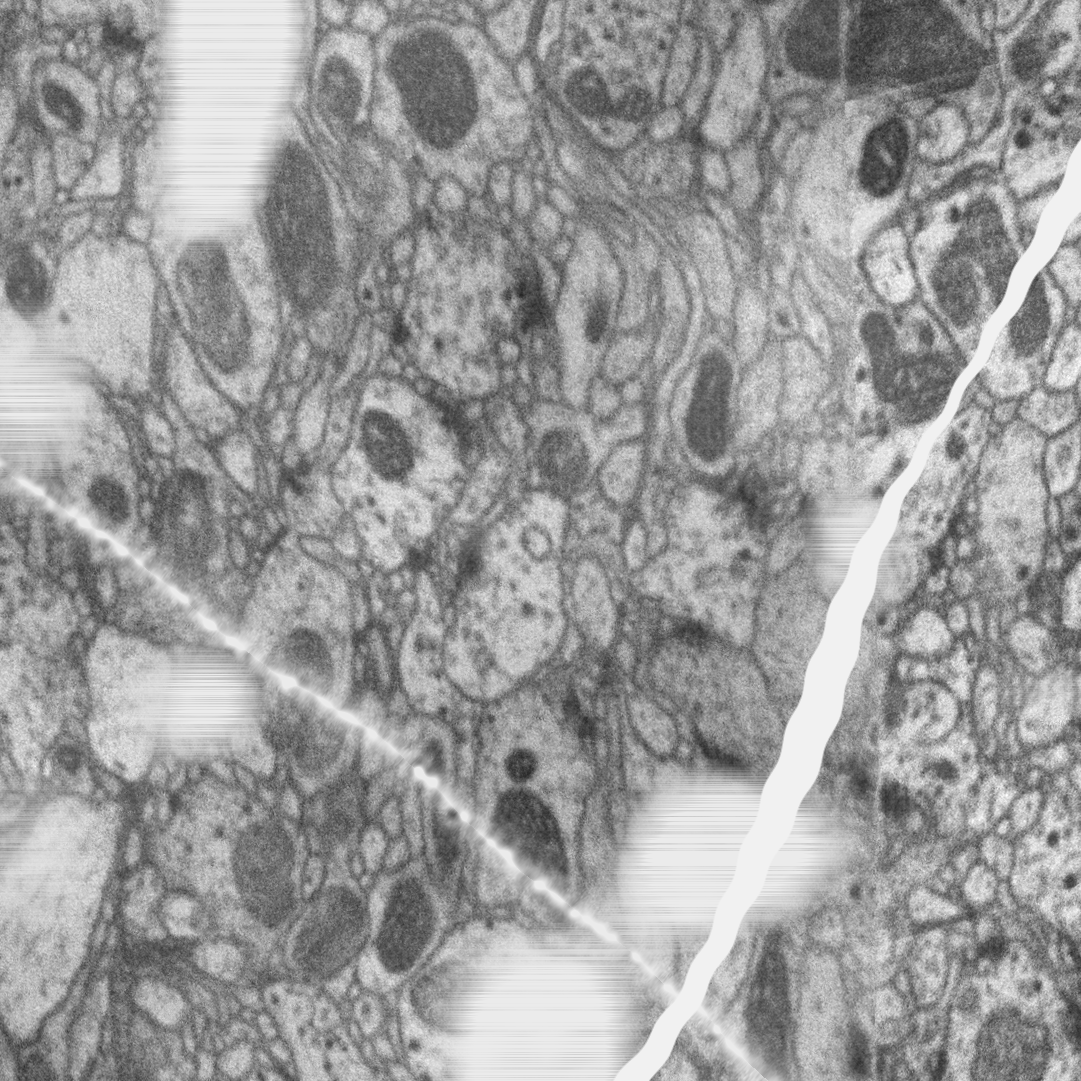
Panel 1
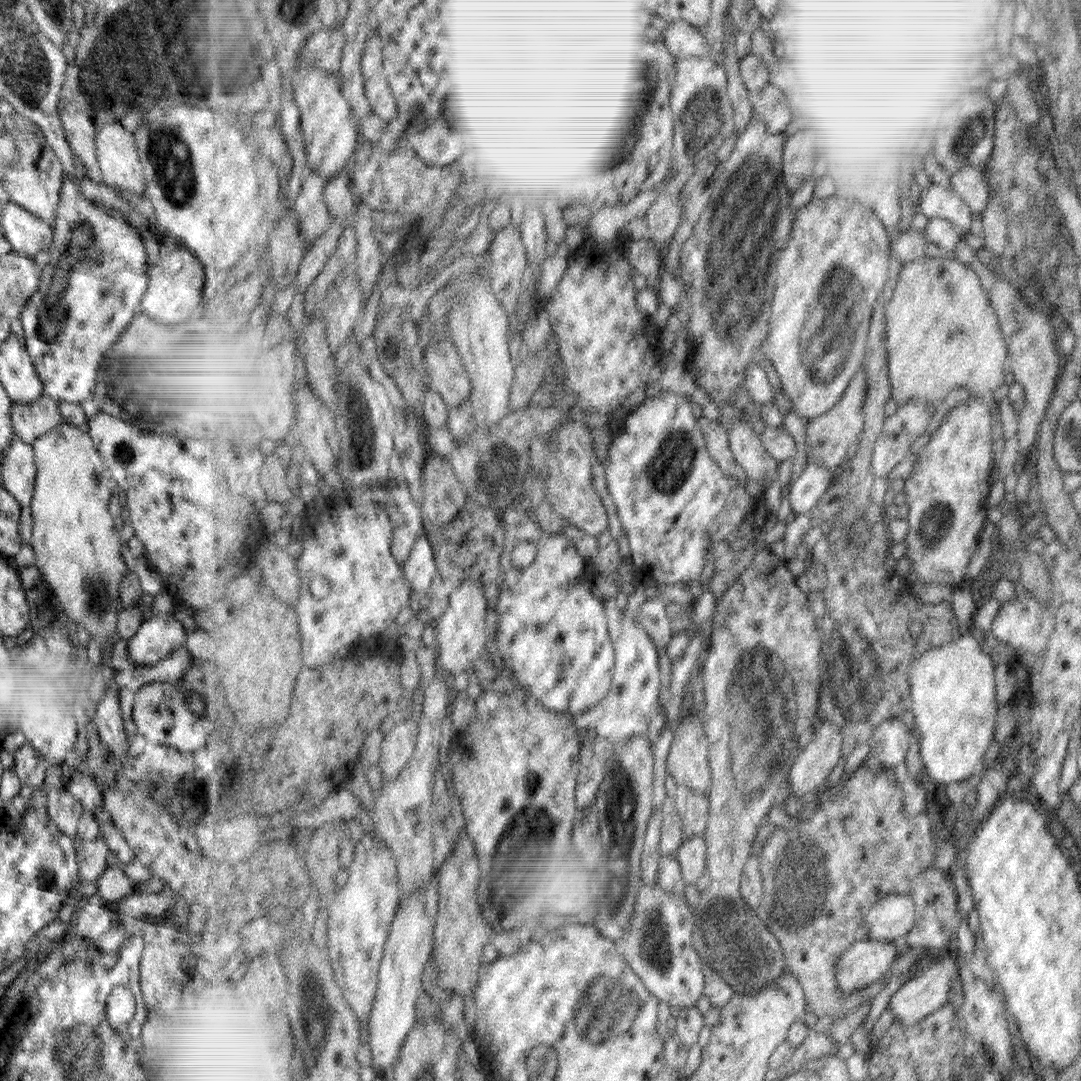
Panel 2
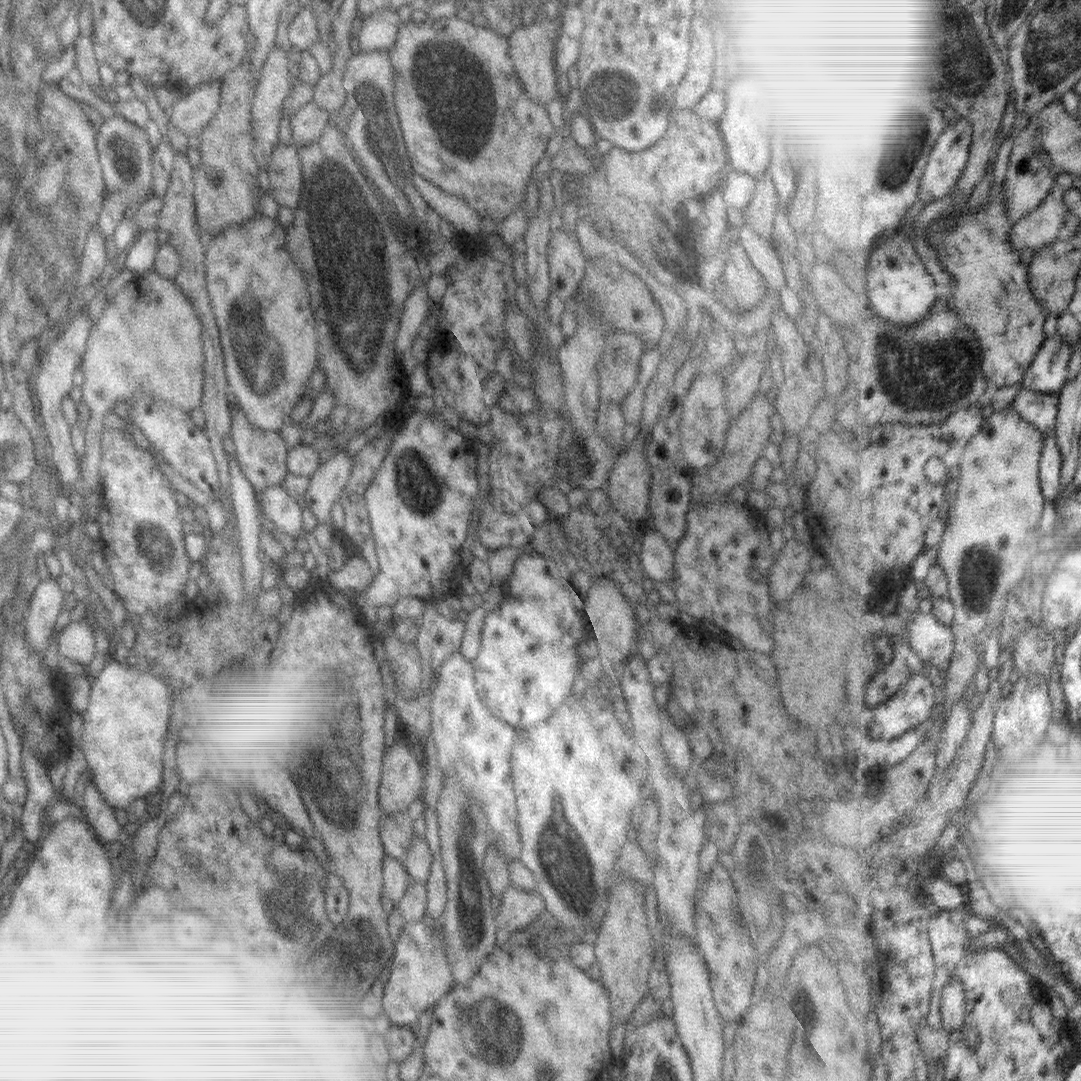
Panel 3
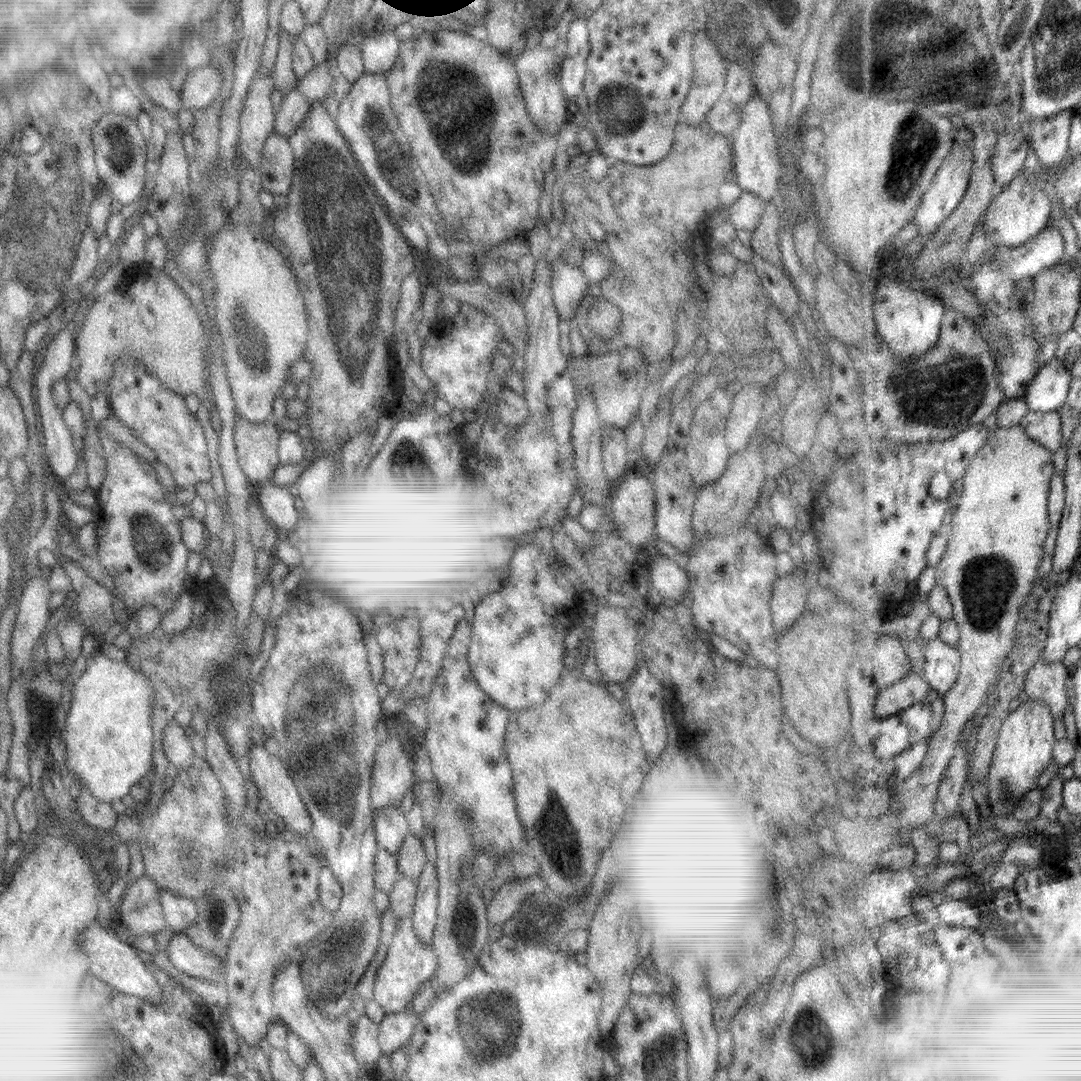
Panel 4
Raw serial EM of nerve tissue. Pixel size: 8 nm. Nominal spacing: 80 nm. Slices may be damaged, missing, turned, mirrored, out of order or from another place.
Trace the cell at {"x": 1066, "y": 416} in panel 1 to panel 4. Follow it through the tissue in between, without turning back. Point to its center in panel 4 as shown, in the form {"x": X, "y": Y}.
{"x": 1047, "y": 429}

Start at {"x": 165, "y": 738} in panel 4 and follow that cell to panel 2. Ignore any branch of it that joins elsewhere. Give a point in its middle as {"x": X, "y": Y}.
{"x": 890, "y": 744}

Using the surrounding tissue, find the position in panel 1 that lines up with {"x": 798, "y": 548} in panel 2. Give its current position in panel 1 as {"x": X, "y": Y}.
{"x": 258, "y": 534}

